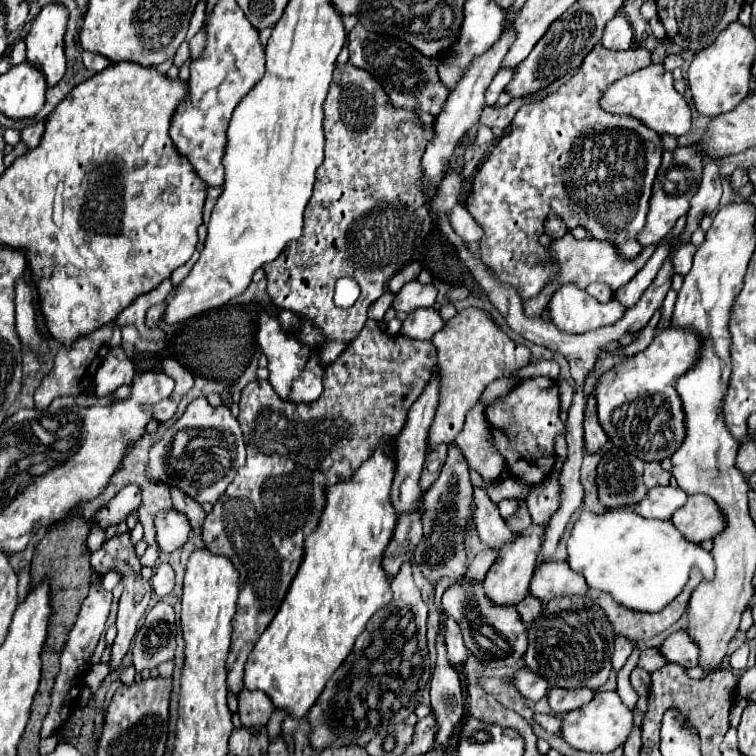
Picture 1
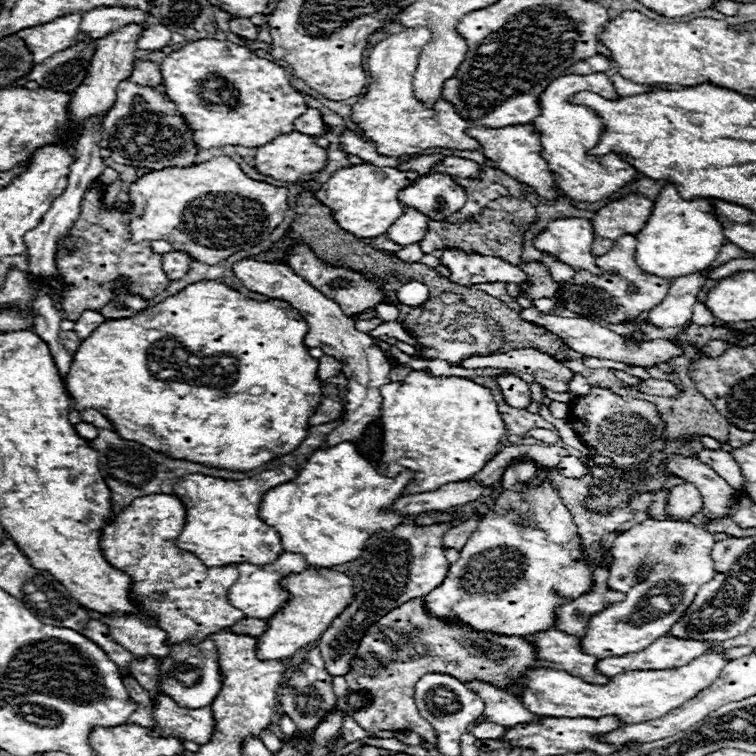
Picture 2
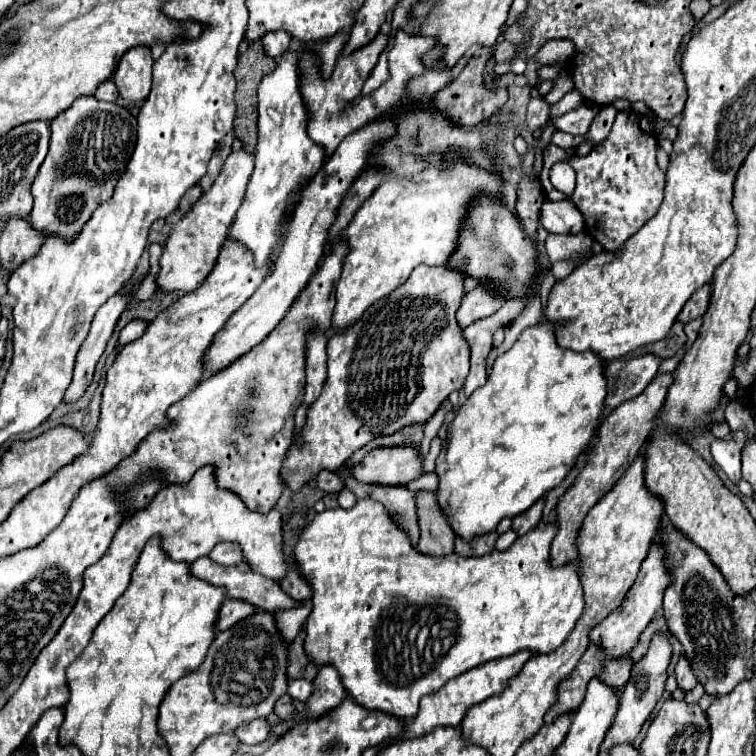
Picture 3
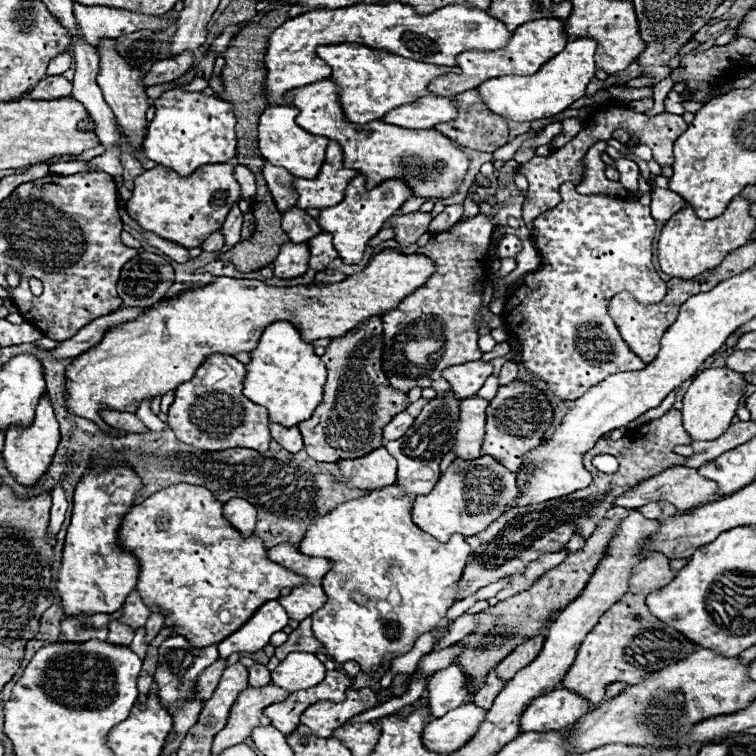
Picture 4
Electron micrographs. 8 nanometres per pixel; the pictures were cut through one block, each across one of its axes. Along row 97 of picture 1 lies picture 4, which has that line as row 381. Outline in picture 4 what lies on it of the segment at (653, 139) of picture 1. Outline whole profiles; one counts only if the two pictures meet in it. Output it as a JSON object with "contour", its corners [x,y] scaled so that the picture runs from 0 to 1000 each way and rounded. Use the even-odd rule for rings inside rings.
{"contour":[[[746,241],[746,243],[741,246],[741,259],[743,259],[743,267],[741,267],[735,275],[720,280],[717,286],[712,286],[712,288],[706,291],[706,304],[704,304],[704,310],[706,310],[706,325],[712,328],[720,352],[714,352],[714,357],[701,360],[701,362],[696,362],[696,365],[690,368],[688,381],[683,381],[683,384],[675,389],[675,394],[669,397],[664,421],[667,421],[667,426],[669,426],[672,439],[683,442],[683,447],[685,447],[688,468],[690,468],[693,484],[696,484],[706,497],[714,497],[717,503],[722,503],[722,505],[728,508],[728,516],[730,516],[738,526],[743,526],[743,529],[762,529],[762,526],[767,526],[772,519],[778,519],[783,511],[794,508],[794,503],[799,503],[799,500],[807,497],[807,495],[831,492],[831,489],[847,489],[847,487],[854,484],[854,481],[825,455],[825,450],[823,450],[820,442],[817,442],[817,434],[812,431],[810,421],[807,421],[802,413],[804,413],[807,397],[810,397],[815,389],[820,389],[820,386],[833,386],[833,389],[839,389],[839,394],[841,394],[847,402],[870,402],[870,399],[881,392],[881,373],[870,365],[870,360],[868,360],[868,354],[865,354],[865,349],[862,349],[862,315],[865,315],[868,302],[865,302],[865,288],[860,286],[860,275],[854,275],[854,272],[849,272],[849,270],[833,270],[833,267],[817,265],[817,262],[812,262],[812,259],[770,259],[770,257],[762,254],[762,243],[757,243],[757,241]]]}

